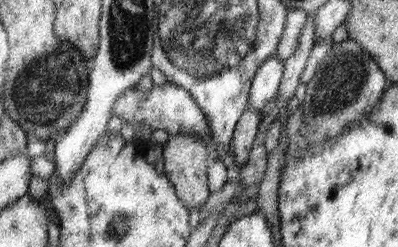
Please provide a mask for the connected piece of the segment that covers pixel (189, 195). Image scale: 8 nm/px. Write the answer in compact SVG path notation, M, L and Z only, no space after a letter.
M176 134L169 137L163 144L164 172L166 177L176 187L177 195L189 208L202 209L207 203L210 194L208 188L208 158L212 157L212 151L202 138L196 134Z

